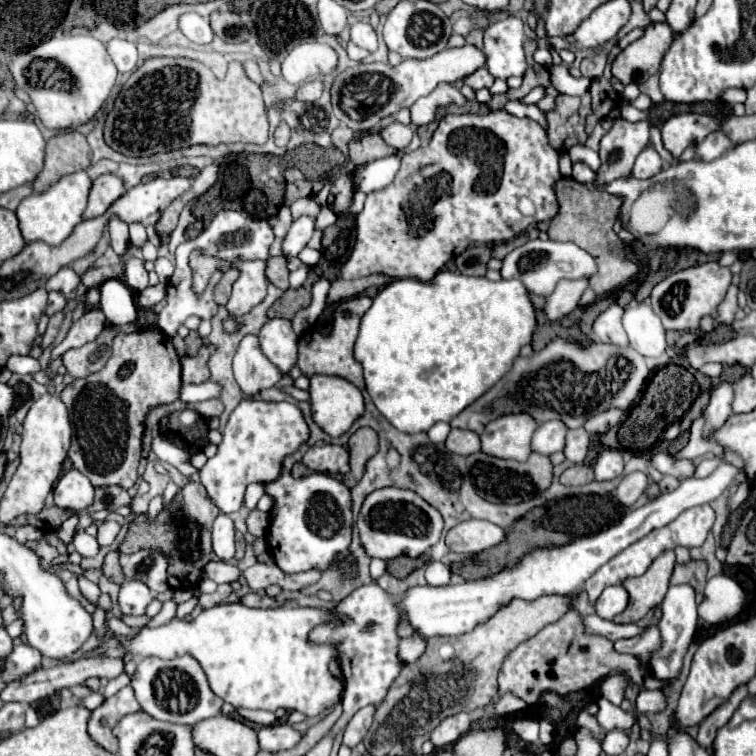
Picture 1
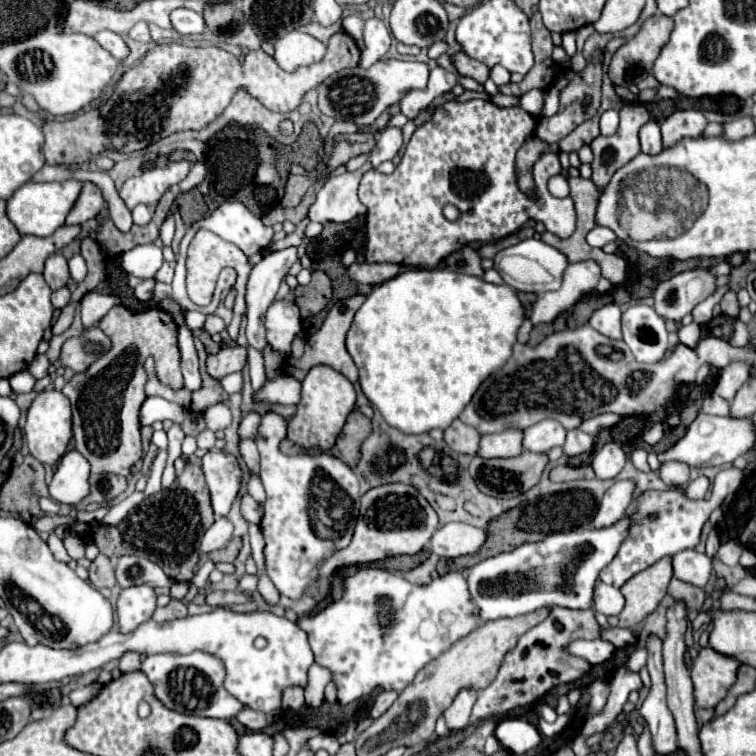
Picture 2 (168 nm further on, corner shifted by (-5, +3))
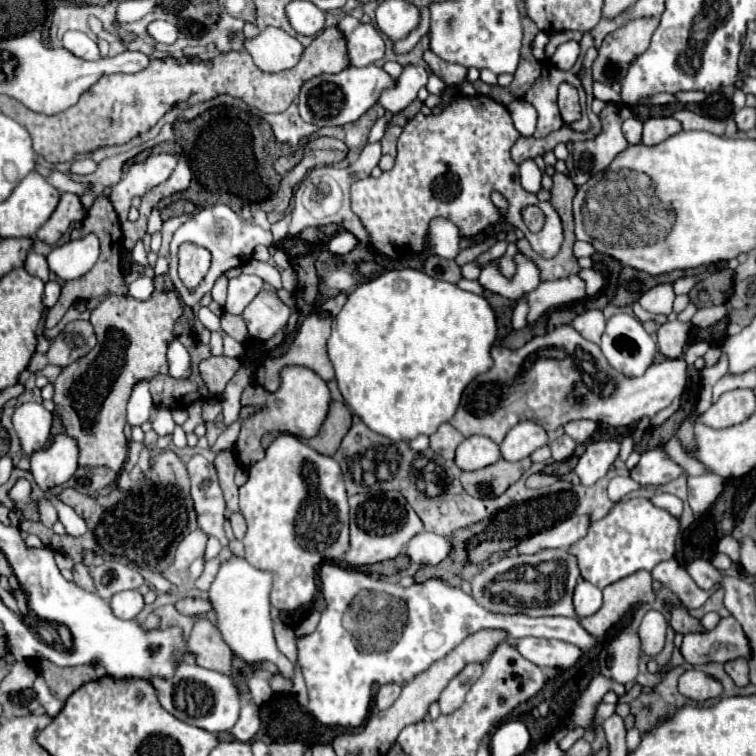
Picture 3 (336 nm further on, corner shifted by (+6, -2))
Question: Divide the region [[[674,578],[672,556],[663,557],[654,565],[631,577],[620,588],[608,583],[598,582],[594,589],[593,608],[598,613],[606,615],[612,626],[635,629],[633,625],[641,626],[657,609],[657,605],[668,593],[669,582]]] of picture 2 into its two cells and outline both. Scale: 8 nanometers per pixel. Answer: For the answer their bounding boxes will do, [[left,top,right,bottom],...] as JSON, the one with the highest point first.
[[608,556,674,629],[592,581,626,618]]

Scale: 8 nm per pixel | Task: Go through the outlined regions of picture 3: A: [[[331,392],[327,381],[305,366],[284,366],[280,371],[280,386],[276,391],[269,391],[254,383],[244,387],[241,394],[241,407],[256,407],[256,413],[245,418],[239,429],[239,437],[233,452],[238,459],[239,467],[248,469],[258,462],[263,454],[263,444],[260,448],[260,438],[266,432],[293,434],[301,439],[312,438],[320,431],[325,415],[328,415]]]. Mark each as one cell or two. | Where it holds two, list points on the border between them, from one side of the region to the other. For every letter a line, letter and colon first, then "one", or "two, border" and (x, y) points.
A: one

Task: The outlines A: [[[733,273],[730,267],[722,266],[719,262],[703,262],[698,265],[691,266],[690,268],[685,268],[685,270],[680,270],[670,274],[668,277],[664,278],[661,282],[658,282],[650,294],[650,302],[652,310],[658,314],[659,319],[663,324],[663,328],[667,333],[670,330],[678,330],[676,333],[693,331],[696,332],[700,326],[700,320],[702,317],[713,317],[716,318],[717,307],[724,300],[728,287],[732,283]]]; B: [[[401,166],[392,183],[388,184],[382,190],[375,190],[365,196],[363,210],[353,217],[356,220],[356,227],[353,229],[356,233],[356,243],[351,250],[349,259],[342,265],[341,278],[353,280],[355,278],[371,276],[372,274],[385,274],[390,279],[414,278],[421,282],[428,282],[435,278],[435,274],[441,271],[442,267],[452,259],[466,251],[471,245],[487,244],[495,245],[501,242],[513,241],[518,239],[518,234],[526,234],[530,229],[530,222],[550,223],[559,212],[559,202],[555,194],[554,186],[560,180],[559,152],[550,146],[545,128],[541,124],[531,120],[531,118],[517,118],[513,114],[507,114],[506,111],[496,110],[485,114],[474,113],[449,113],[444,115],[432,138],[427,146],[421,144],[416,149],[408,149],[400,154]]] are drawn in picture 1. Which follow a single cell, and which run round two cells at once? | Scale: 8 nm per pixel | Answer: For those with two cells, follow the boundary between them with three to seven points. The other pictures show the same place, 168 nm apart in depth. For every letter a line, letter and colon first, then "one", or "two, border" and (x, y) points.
A: one
B: one

